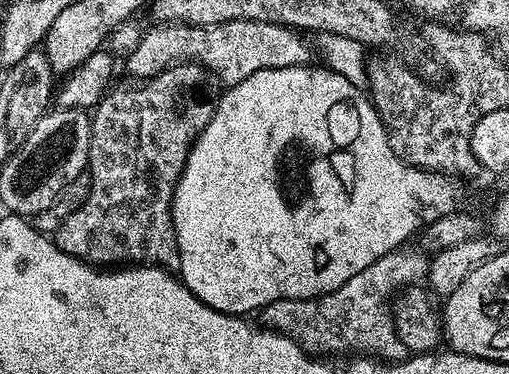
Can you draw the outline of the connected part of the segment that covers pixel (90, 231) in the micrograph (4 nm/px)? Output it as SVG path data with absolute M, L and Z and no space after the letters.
M178 63L140 83L110 88L91 113L89 192L57 228L57 246L98 267L126 263L180 270L179 239L173 222L175 187L197 136L211 123L219 82L204 65Z

